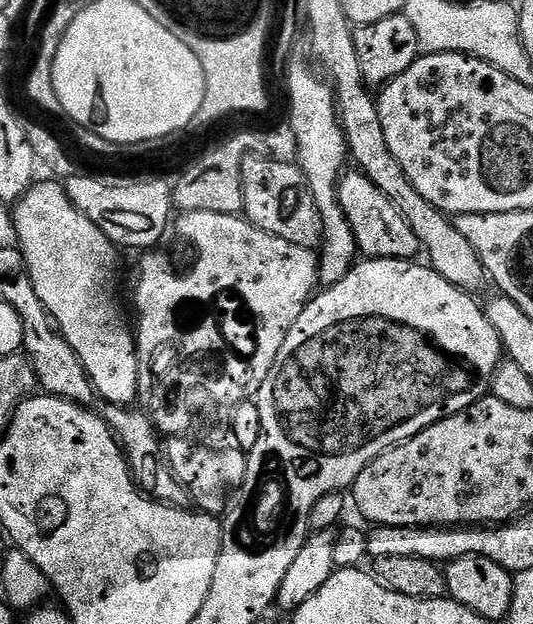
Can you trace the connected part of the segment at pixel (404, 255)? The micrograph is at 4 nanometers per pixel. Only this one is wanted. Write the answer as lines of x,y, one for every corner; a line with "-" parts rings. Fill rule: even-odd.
344,172
339,179
339,202
355,236
355,248
364,258
409,261
420,256
421,246
417,235
413,235
413,227
405,223
401,211
397,211
397,207
393,207
393,203
389,203
389,199
385,199
385,195
377,191
377,187
373,187
364,173

